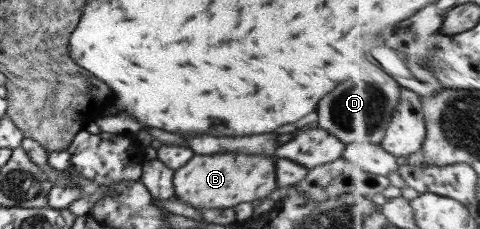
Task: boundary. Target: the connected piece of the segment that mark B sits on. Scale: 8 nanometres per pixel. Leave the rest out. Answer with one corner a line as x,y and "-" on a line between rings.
242,154
192,156
182,168
173,171
172,184
173,195
178,201
194,209
232,209
238,202
264,198
276,188
272,160
266,156

